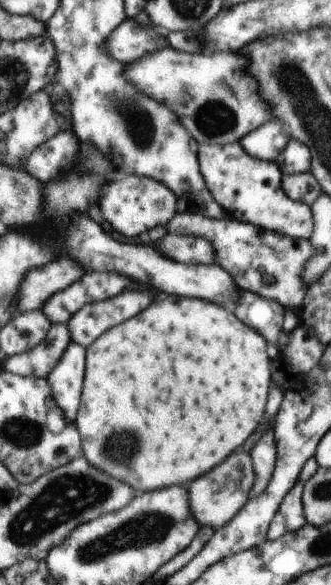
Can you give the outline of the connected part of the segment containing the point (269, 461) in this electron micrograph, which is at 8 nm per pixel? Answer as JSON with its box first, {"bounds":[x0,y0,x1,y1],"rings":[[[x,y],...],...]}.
{"bounds":[250,421,275,498],"rings":[[[273,421],[266,434],[250,451],[251,463],[254,465],[254,485],[250,489],[250,498],[258,497],[268,485],[275,467],[275,440],[272,429]]]}

